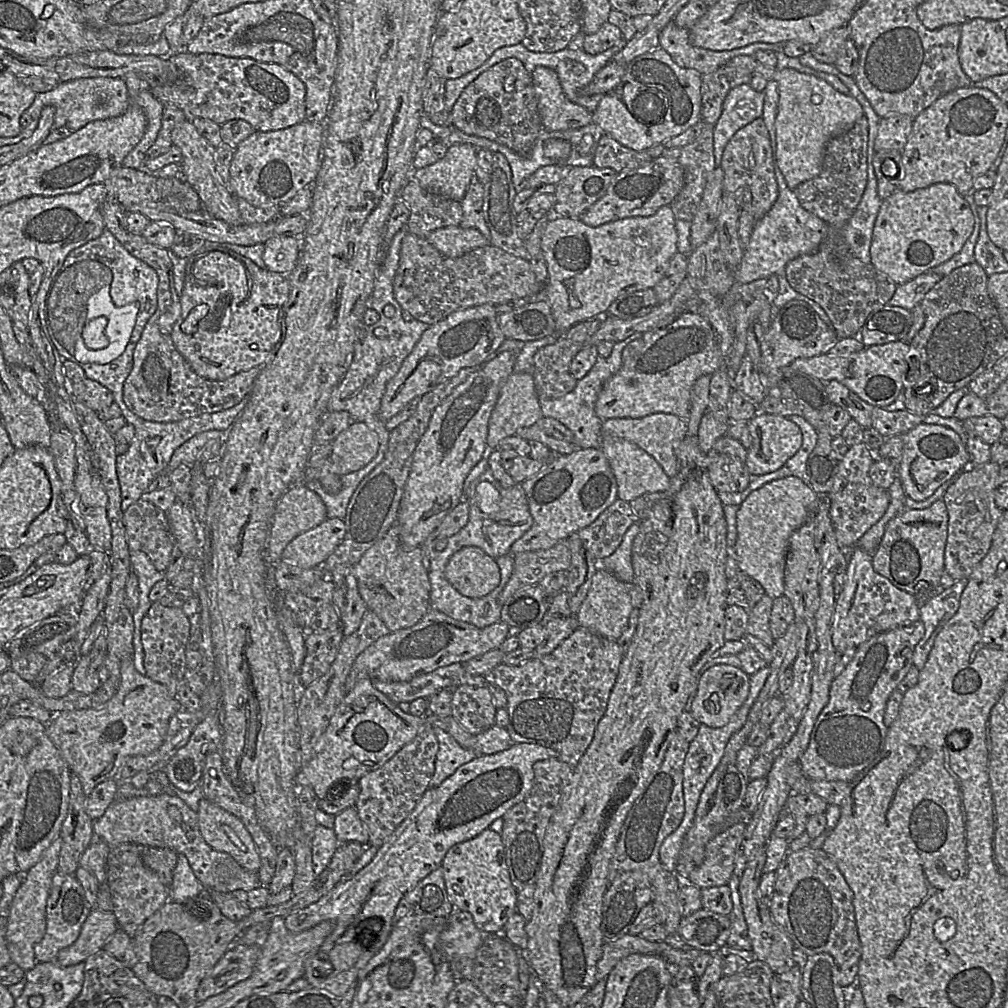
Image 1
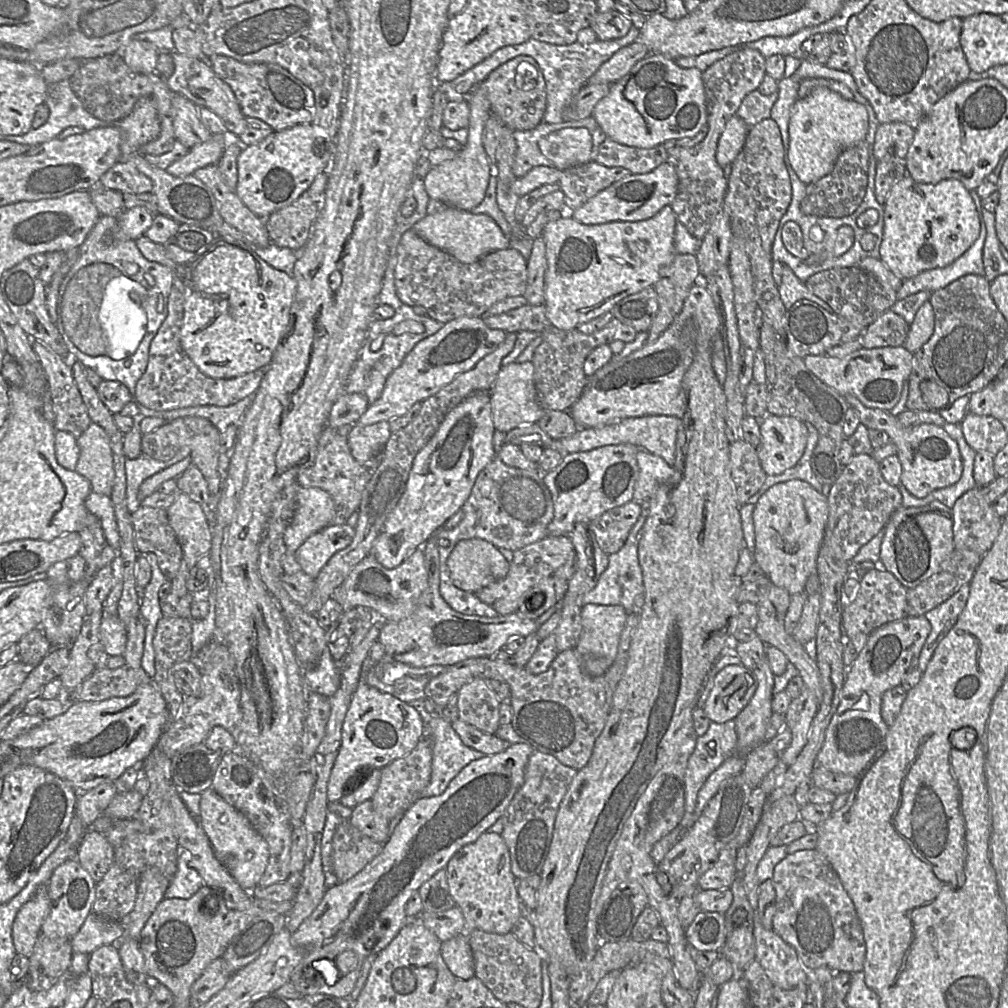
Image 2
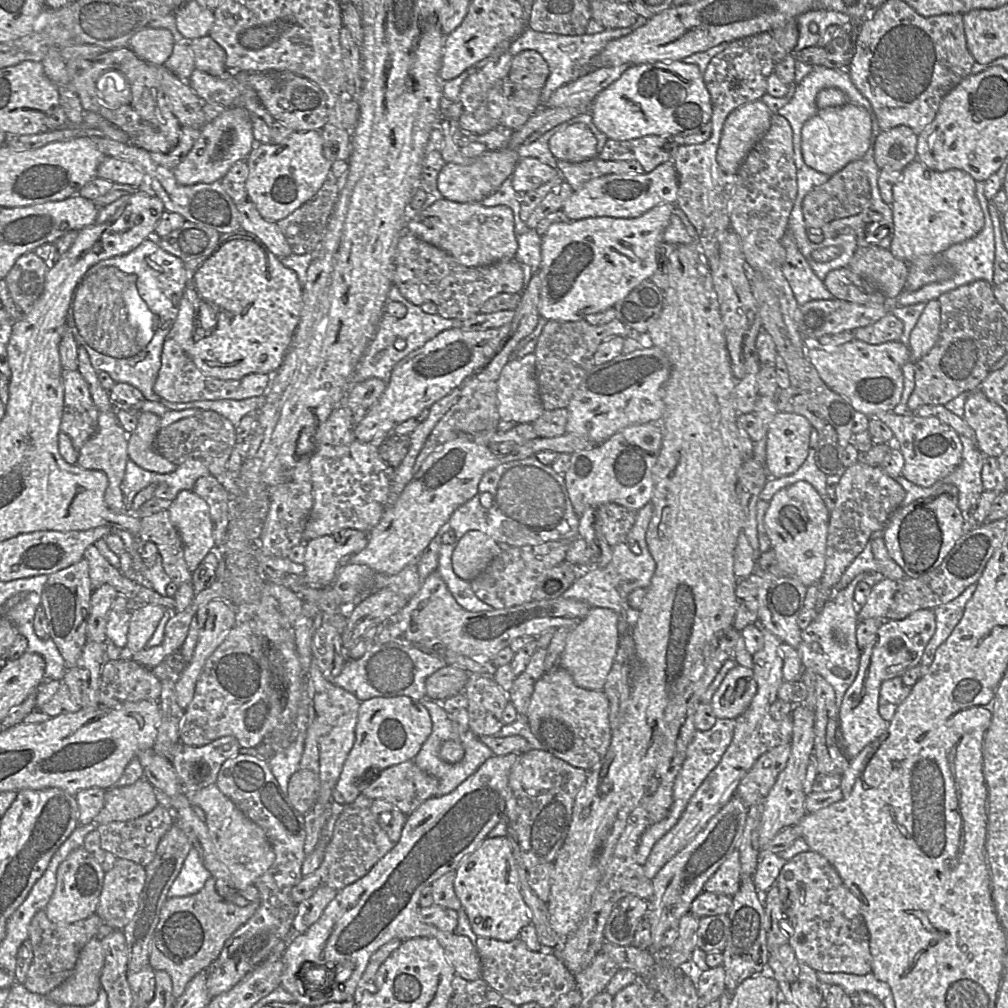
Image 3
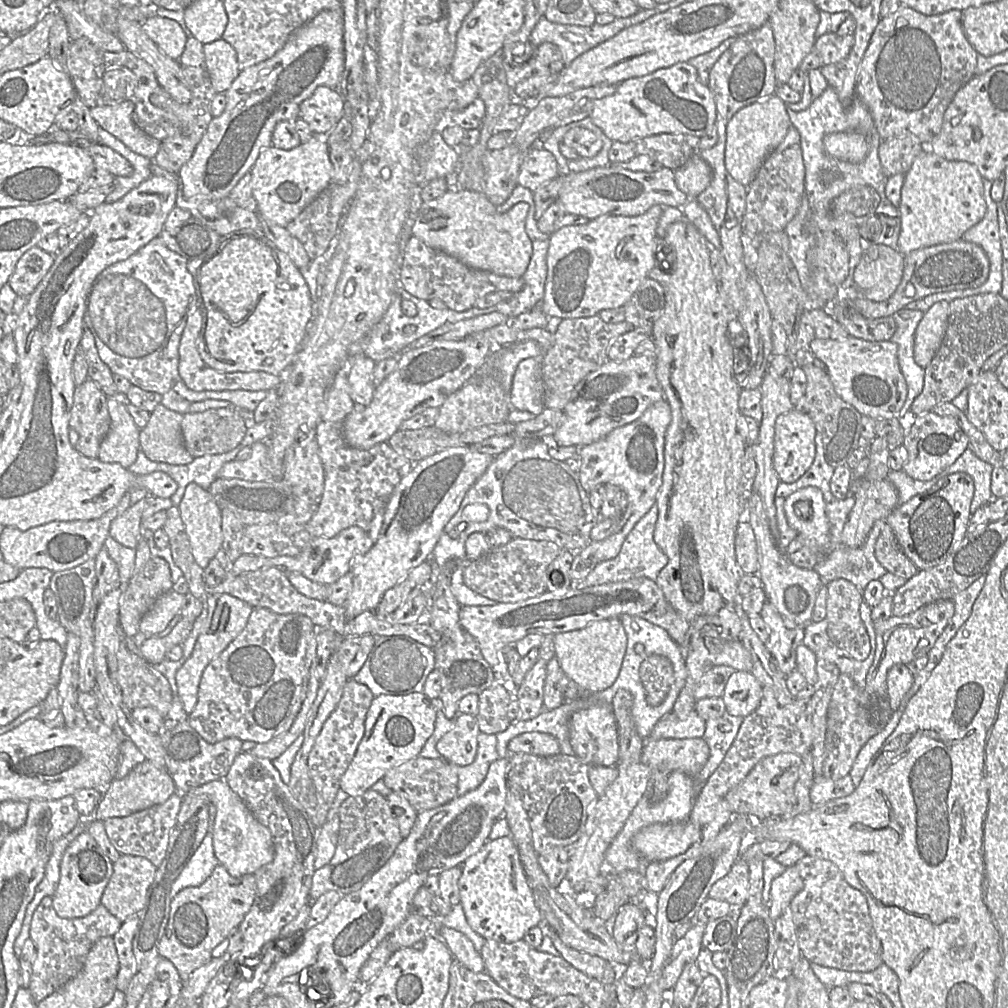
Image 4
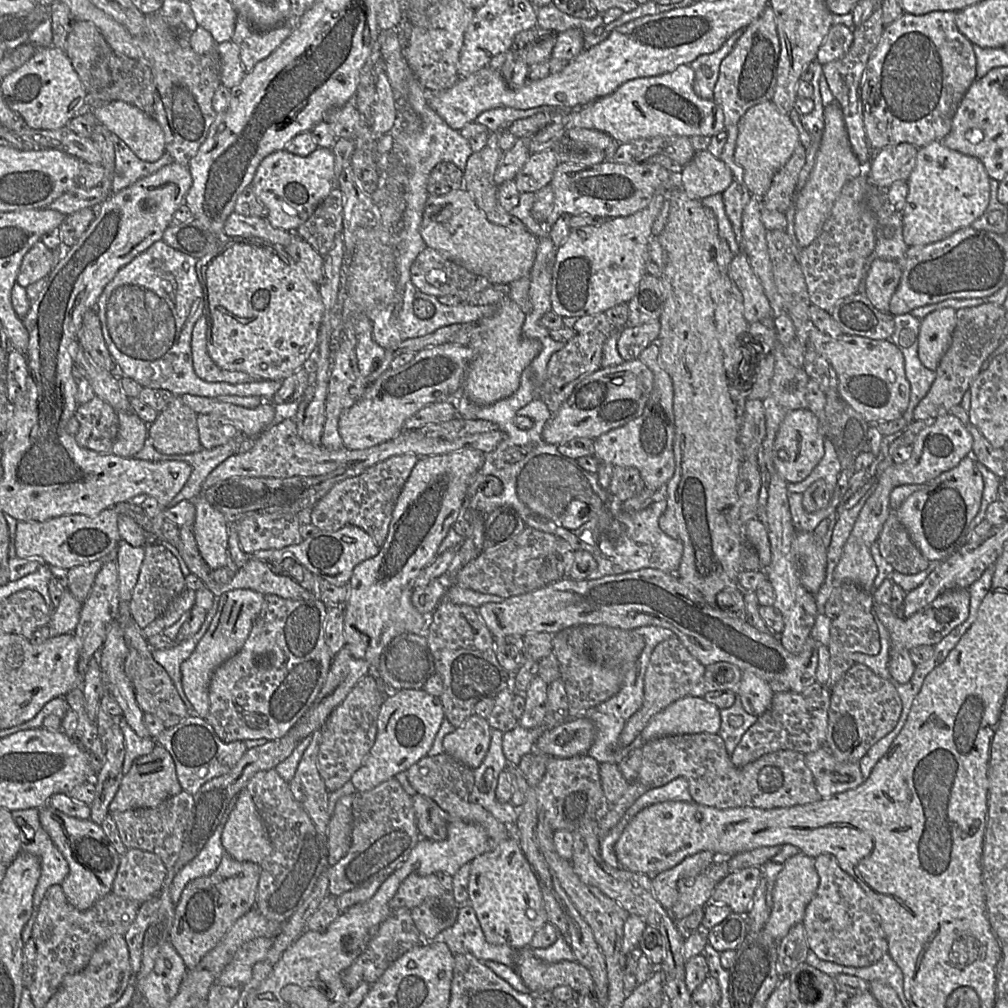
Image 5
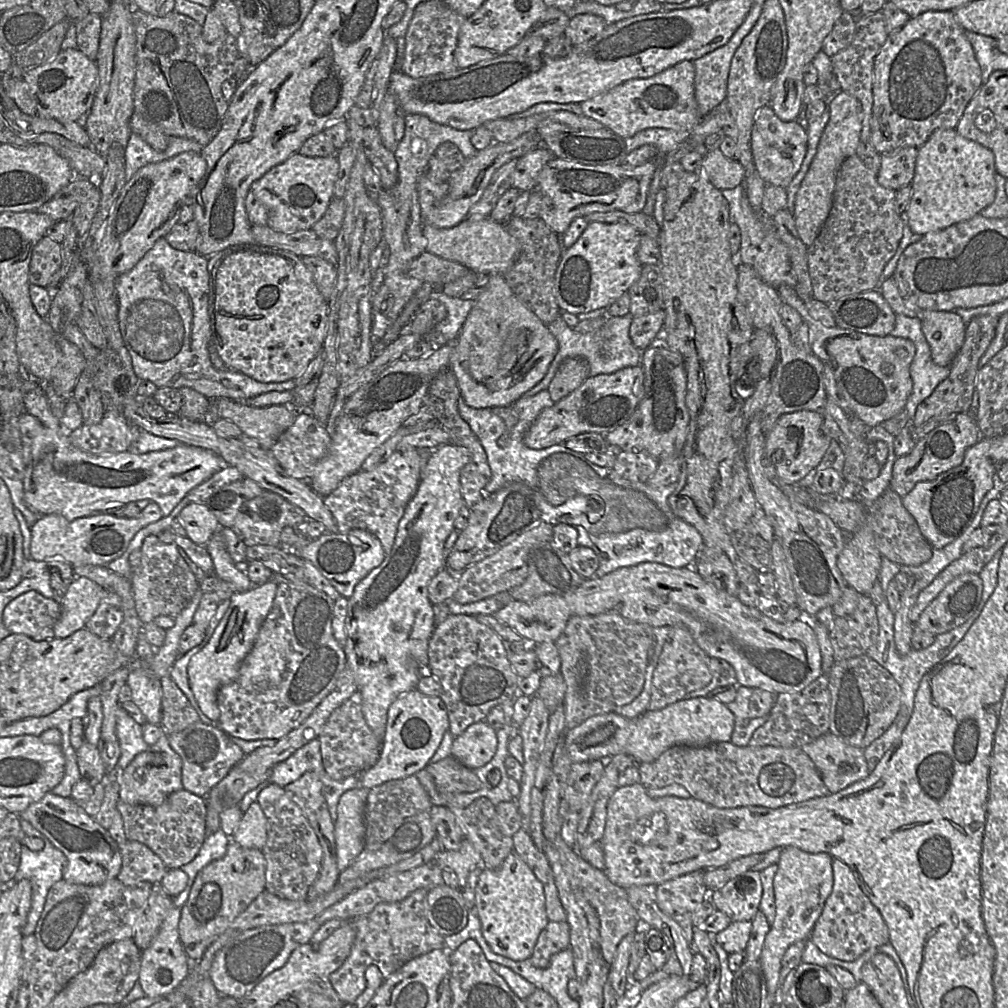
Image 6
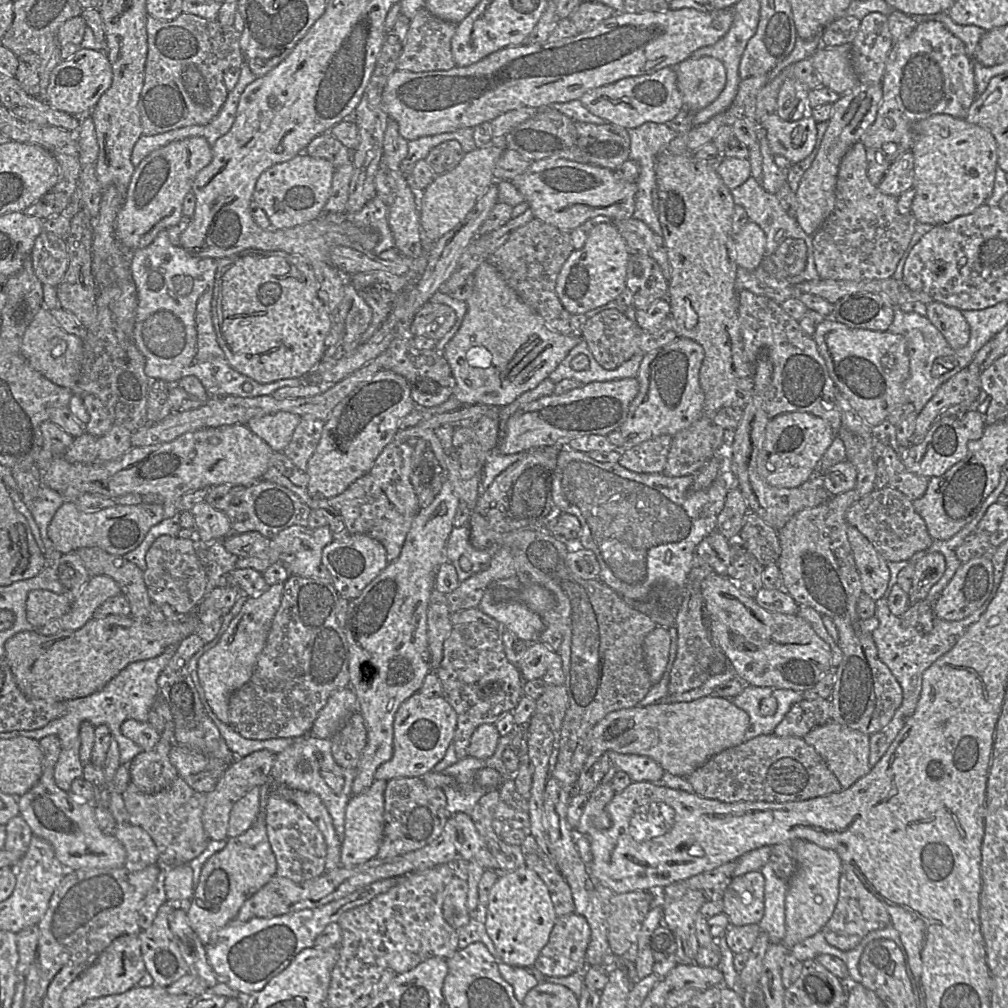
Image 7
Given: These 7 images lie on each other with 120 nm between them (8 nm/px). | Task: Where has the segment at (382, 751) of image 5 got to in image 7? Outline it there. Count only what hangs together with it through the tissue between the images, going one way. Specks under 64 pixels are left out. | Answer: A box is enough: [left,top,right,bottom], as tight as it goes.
[374,692,456,780]

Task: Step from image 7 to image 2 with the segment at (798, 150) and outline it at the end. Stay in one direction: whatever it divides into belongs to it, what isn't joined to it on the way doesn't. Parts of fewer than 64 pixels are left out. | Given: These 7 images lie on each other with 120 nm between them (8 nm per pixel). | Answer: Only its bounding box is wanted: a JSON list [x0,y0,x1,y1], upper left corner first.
[716,114,750,168]

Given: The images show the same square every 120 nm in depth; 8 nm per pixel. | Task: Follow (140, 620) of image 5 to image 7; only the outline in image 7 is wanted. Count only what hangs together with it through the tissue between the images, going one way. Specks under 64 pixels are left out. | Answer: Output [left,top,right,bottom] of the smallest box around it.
[144,535,206,615]

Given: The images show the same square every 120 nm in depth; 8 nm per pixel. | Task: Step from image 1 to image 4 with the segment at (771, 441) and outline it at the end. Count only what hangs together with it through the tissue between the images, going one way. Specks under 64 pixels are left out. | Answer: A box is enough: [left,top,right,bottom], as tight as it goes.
[773,410,816,483]

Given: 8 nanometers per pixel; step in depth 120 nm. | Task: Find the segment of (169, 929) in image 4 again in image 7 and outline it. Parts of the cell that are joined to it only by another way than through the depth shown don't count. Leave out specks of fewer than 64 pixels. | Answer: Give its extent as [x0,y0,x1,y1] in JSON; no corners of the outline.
[186,781,277,945]

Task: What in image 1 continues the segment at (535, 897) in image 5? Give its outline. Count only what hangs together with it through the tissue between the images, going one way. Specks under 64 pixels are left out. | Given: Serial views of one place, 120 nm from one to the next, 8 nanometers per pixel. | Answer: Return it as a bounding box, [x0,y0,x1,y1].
[441,828,517,933]

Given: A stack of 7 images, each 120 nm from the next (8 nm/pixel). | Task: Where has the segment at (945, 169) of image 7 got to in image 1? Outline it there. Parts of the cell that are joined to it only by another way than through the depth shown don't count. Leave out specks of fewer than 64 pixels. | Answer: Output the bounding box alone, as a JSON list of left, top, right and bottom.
[870,183,974,284]

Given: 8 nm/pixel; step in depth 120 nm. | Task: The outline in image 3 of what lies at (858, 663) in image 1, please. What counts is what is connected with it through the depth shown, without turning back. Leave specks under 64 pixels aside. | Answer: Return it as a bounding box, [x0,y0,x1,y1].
[839,609,936,759]

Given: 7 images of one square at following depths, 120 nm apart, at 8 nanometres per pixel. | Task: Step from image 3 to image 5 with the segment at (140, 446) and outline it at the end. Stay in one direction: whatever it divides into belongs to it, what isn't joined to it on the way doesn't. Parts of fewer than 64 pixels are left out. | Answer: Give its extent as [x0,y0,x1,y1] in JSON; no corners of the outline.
[148,396,203,454]

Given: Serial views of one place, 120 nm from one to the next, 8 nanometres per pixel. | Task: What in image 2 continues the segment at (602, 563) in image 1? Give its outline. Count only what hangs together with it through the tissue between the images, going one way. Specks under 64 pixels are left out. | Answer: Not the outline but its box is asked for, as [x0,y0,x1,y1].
[581,509,648,614]

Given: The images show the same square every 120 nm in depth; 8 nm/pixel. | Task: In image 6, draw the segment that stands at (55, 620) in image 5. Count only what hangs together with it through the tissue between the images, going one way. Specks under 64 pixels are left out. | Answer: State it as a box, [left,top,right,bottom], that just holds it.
[53,577,108,638]

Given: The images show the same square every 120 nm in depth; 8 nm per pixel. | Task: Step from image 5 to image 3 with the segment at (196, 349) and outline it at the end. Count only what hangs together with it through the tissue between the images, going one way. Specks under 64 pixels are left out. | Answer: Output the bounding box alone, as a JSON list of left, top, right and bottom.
[154,289,272,403]

